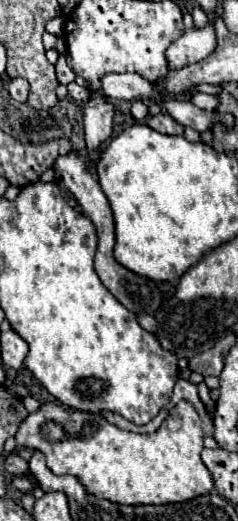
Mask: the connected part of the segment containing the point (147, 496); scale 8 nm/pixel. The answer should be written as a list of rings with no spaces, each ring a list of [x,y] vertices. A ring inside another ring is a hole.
[[[179,401],[167,413],[161,427],[149,435],[119,429],[117,425],[93,413],[83,413],[83,411],[69,413],[63,405],[45,403],[39,411],[29,413],[27,419],[21,423],[17,431],[17,445],[41,451],[47,457],[47,467],[55,475],[73,475],[87,487],[91,495],[109,499],[111,503],[121,503],[121,505],[183,503],[185,499],[205,495],[213,489],[213,477],[201,461],[201,451],[203,451],[201,417],[187,401]]]

